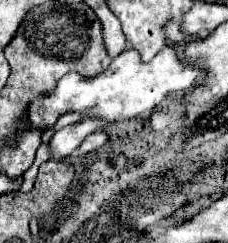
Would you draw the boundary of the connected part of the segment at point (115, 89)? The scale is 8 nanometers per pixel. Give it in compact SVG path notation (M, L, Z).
M172 44L162 48L150 62L142 62L138 52L134 50L126 50L116 56L112 64L98 76L84 78L76 72L62 76L56 88L42 94L40 98L30 100L24 120L30 128L40 130L44 134L54 128L60 116L70 112L78 112L88 118L100 118L104 122L136 118L154 110L168 94L190 90L198 76L202 76L202 70L192 64L184 64L184 60L178 60L178 50Z

